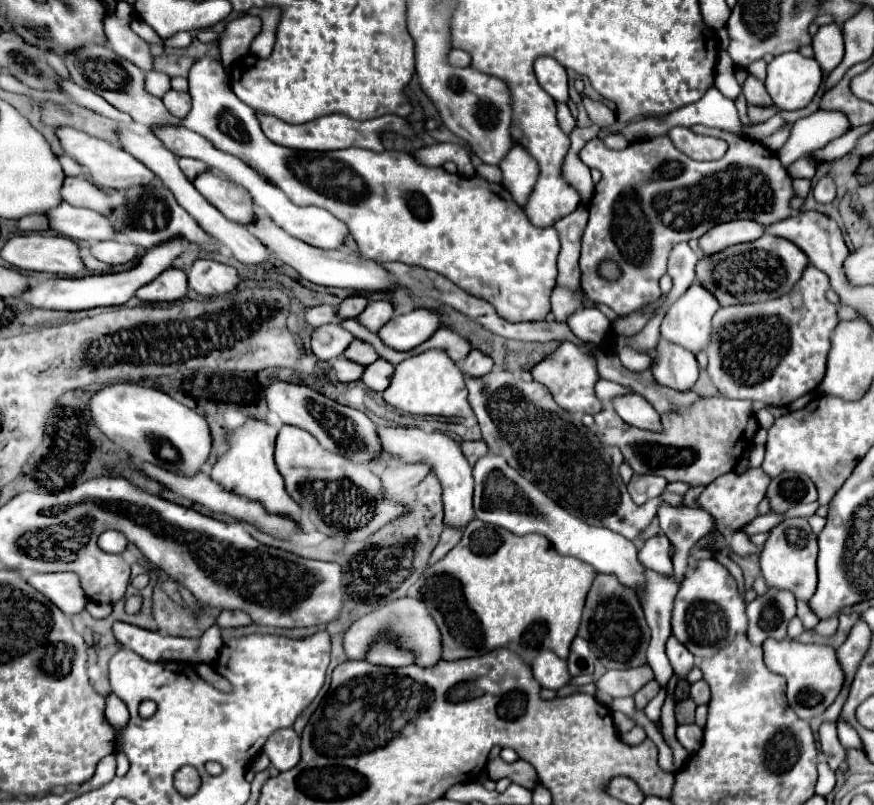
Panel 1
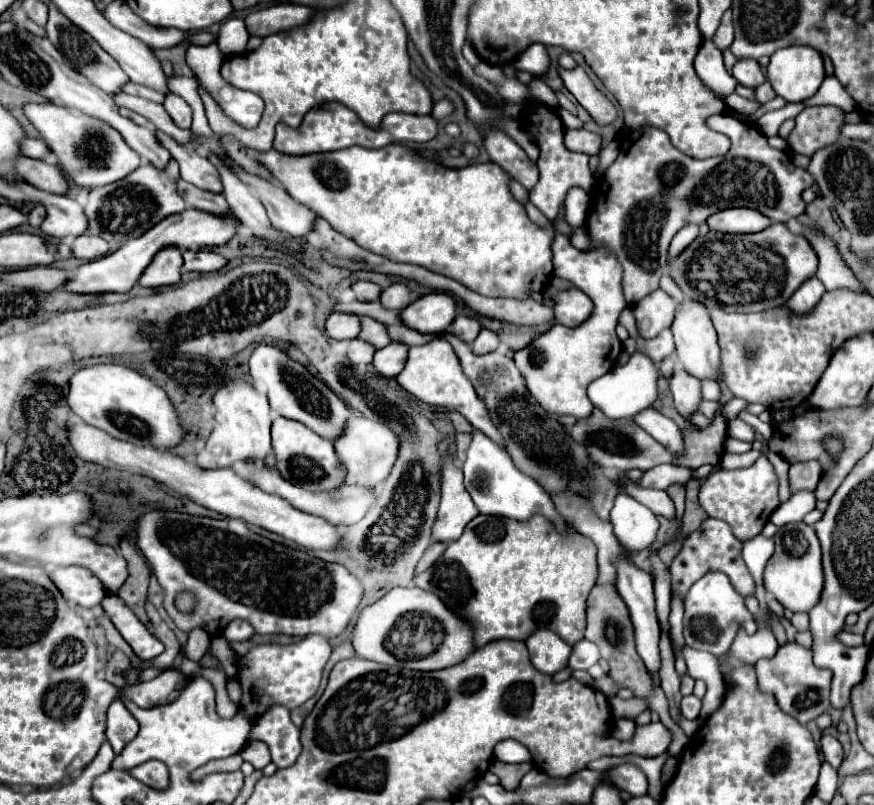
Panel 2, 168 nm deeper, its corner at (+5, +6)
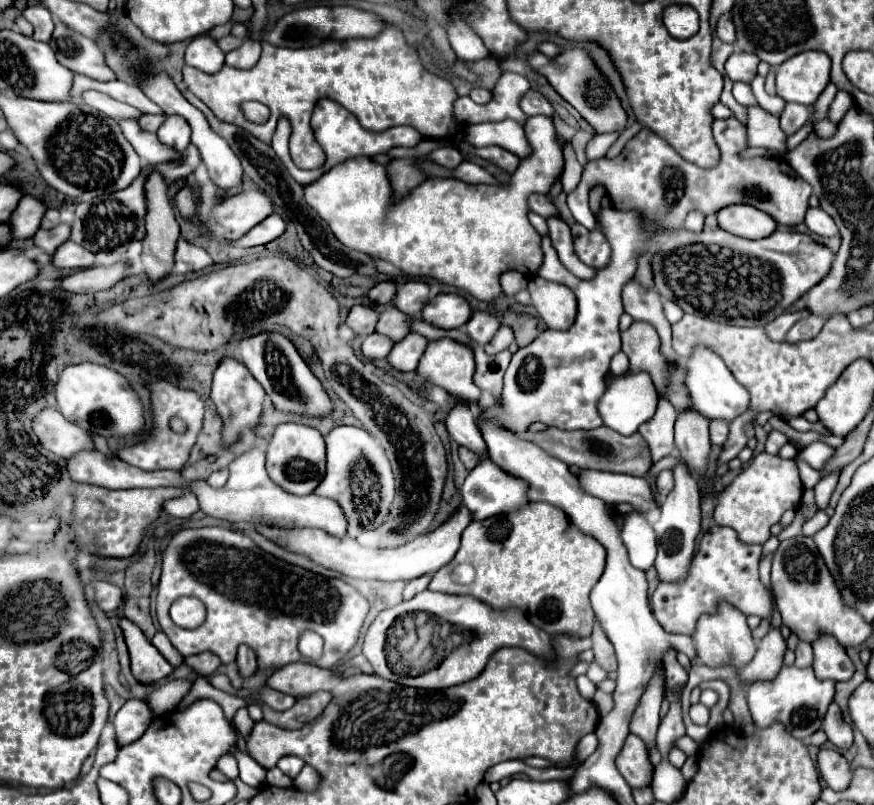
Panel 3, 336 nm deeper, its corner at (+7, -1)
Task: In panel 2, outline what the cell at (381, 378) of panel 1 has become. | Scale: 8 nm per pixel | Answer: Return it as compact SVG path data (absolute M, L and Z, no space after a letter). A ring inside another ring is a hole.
M389 343L387 347L375 351L373 367L381 377L395 377L403 371L403 365L407 361L407 345Z

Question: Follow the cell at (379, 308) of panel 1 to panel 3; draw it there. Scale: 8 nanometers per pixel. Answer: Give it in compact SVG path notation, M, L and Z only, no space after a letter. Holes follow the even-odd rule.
M409 280L405 284L399 284L397 296L393 298L393 304L411 316L421 314L423 306L429 302L429 284L421 280Z

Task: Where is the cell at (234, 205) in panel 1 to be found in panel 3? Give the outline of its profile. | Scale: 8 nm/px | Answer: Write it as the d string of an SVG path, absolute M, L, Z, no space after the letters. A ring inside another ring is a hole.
M133 118L119 120L119 126L121 126L125 138L135 148L135 152L141 156L143 164L155 166L155 164L163 164L163 162L169 162L169 160L175 162L181 156L173 148L161 144L159 138L153 132L147 132L141 126L137 126L137 120L133 120Z

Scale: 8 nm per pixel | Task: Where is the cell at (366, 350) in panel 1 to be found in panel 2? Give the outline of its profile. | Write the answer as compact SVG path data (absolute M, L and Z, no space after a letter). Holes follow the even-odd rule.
M361 317L361 331L359 331L359 339L363 341L371 341L371 345L375 345L375 349L381 349L385 345L391 343L383 323L373 321L371 317Z

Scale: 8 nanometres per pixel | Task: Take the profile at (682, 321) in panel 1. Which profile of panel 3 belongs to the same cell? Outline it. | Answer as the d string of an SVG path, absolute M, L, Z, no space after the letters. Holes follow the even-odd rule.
M695 348L693 356L689 360L685 360L687 366L687 390L691 394L693 400L693 408L697 412L701 412L707 420L725 420L731 422L735 420L739 414L743 414L749 408L749 392L745 386L741 386L729 372L729 368L725 366L725 362L713 354L707 348Z

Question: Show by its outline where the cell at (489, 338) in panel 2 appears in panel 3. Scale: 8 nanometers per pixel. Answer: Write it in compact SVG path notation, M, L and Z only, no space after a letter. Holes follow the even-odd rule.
M501 326L499 332L495 334L495 338L485 346L485 352L489 352L489 354L499 354L499 352L507 350L513 340L515 340L513 330L511 330L509 326Z

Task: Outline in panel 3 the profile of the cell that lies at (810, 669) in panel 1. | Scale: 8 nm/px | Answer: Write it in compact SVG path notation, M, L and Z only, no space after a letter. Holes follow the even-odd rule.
M783 666L781 672L777 674L777 680L753 684L747 692L747 702L757 728L769 728L771 724L781 722L793 738L803 740L821 728L827 706L833 700L833 694L835 694L835 682L817 680L813 668Z

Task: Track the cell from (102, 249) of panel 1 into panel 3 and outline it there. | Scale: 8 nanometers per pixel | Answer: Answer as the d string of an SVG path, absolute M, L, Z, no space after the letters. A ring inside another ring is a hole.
M65 242L65 244L61 244L61 248L57 248L57 252L51 256L51 264L53 264L55 268L81 270L81 268L93 266L93 264L95 264L95 256L93 256L93 252L89 252L89 250L83 248L81 244Z

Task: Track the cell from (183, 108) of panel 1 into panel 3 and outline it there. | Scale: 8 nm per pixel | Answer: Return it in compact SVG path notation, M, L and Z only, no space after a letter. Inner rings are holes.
M167 116L163 126L157 130L157 136L163 144L169 144L171 148L177 148L177 152L183 152L189 146L191 128L189 124L185 124L185 118Z

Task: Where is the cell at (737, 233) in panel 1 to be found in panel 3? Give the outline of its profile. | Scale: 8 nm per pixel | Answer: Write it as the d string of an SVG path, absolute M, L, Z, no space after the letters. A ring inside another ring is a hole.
M733 204L729 208L721 208L719 226L741 238L765 238L775 232L777 222L749 204Z

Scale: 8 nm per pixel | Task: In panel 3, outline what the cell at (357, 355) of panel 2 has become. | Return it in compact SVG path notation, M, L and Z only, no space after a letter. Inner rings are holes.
M373 332L373 334L369 334L369 336L363 340L361 350L363 350L363 356L365 356L365 358L369 358L369 360L379 360L379 358L385 358L385 356L391 352L393 346L395 346L395 342L393 342L391 338L387 338L387 336L379 334L379 332Z

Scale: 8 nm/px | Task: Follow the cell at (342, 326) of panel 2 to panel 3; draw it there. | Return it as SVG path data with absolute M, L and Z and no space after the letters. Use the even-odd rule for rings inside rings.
M355 304L347 316L347 326L357 334L357 336L369 336L375 332L375 324L379 320L379 312L373 306L365 304Z

